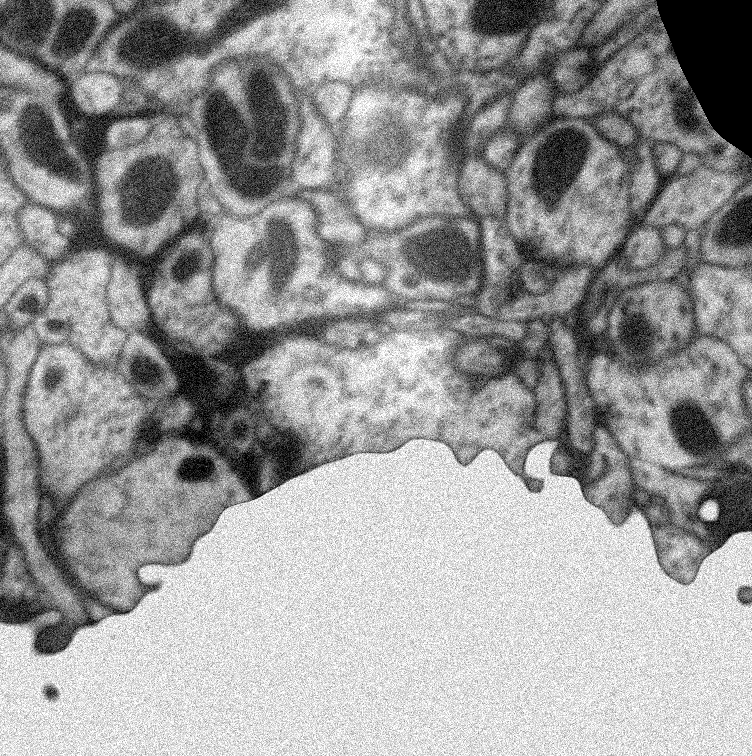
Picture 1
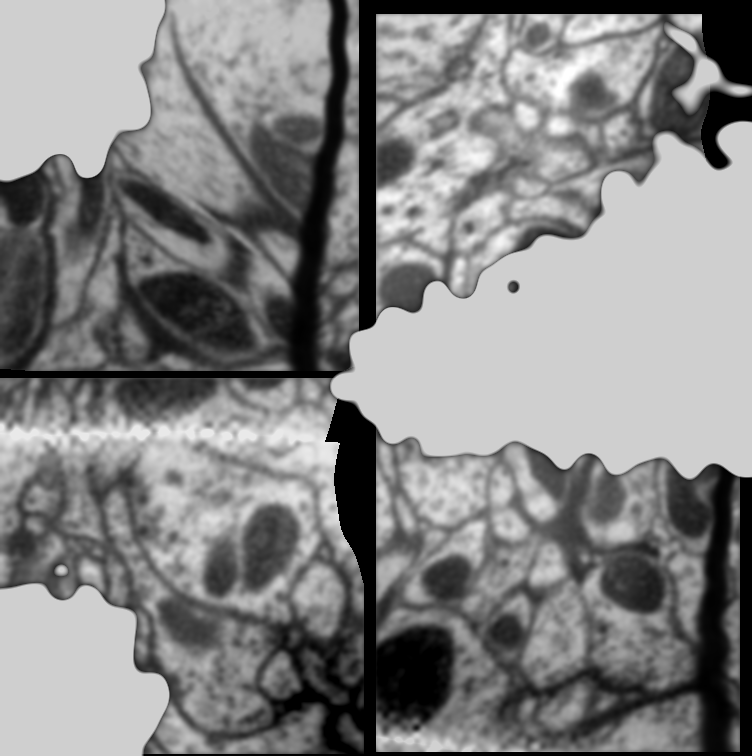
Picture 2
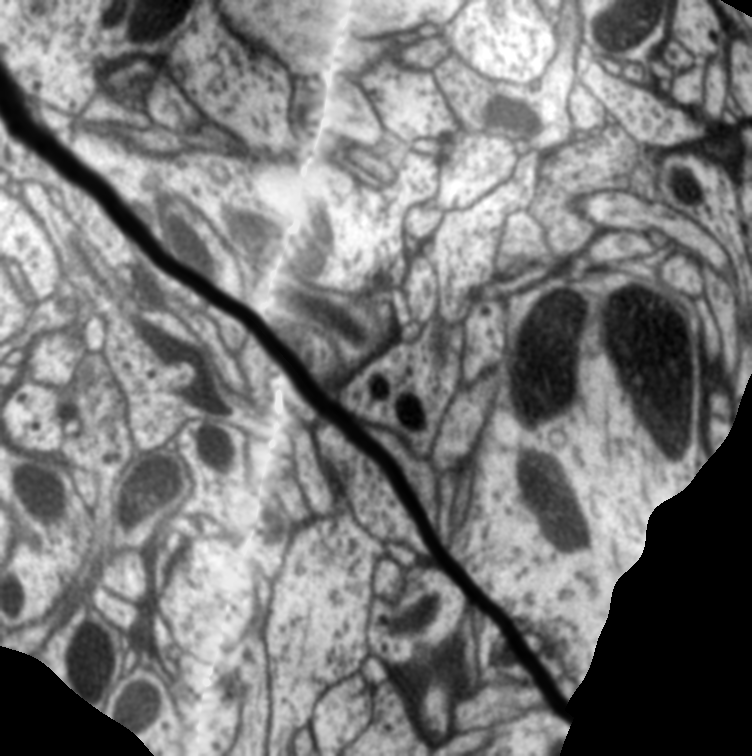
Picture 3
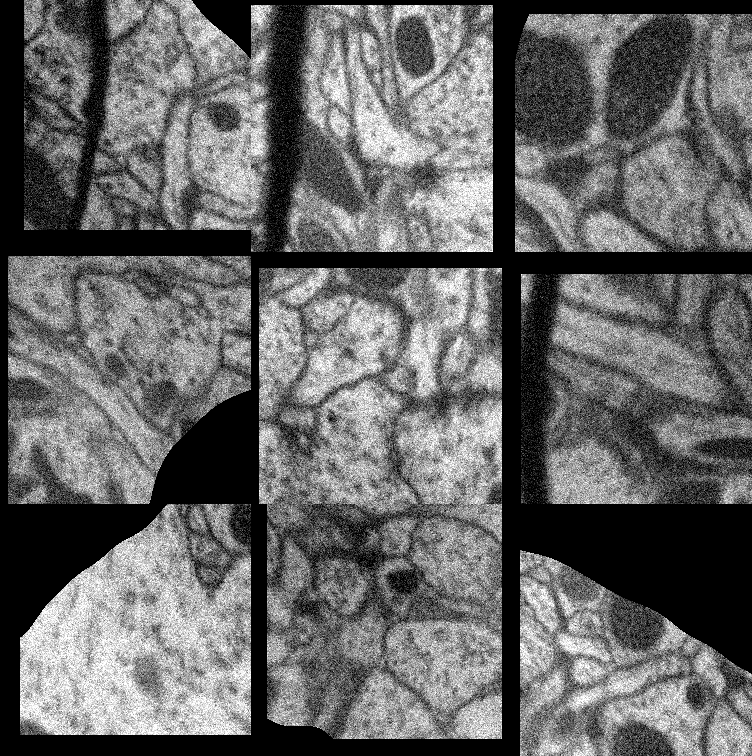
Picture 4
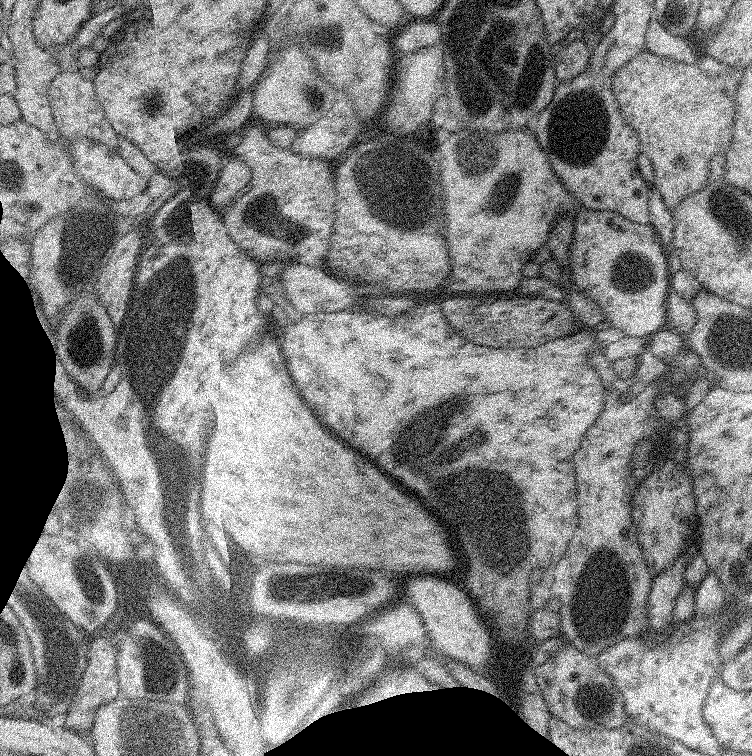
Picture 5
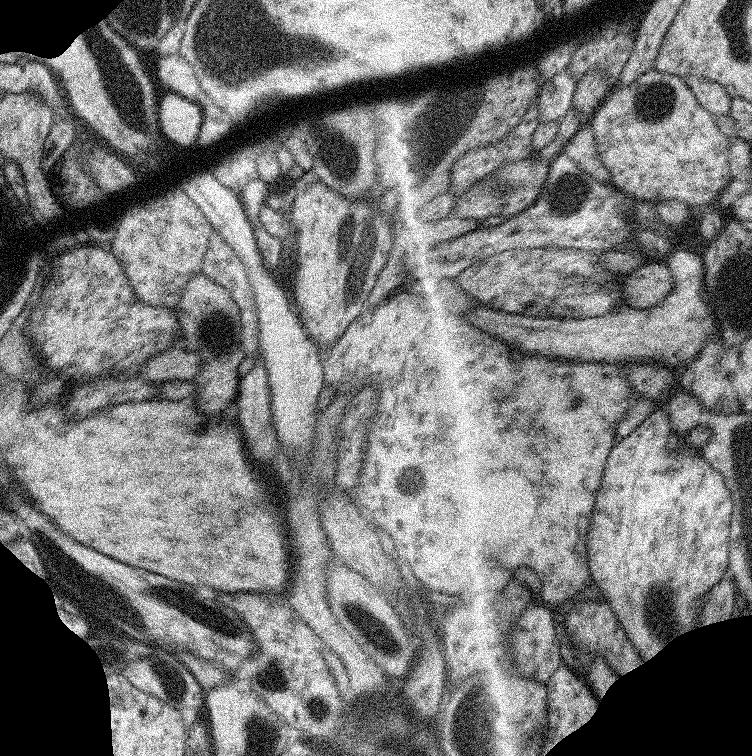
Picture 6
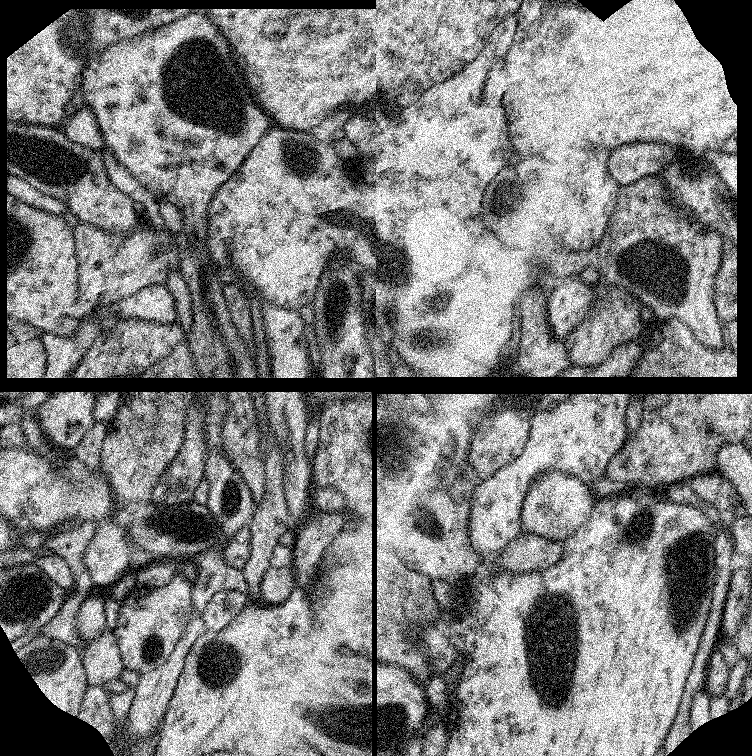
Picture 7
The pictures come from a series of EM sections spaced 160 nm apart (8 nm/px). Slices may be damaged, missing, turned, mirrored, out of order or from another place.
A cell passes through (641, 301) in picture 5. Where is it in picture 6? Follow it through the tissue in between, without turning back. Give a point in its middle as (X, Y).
(510, 189)

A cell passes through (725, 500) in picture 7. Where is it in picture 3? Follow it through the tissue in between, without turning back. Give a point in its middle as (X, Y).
(609, 246)

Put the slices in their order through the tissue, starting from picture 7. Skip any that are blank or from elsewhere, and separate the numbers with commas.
7, 3, 4, 6, 1, 2, 5

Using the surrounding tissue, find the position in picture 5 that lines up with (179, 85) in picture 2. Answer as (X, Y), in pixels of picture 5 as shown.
(310, 452)

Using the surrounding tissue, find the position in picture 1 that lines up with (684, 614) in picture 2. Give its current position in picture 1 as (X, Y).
(245, 264)

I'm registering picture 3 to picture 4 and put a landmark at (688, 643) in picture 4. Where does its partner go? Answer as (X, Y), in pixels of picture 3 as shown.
(35, 651)

